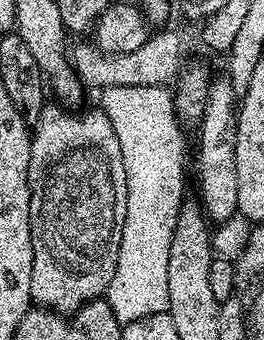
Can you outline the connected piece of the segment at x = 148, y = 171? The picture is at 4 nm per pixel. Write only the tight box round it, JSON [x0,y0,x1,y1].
[99,85,184,323]

